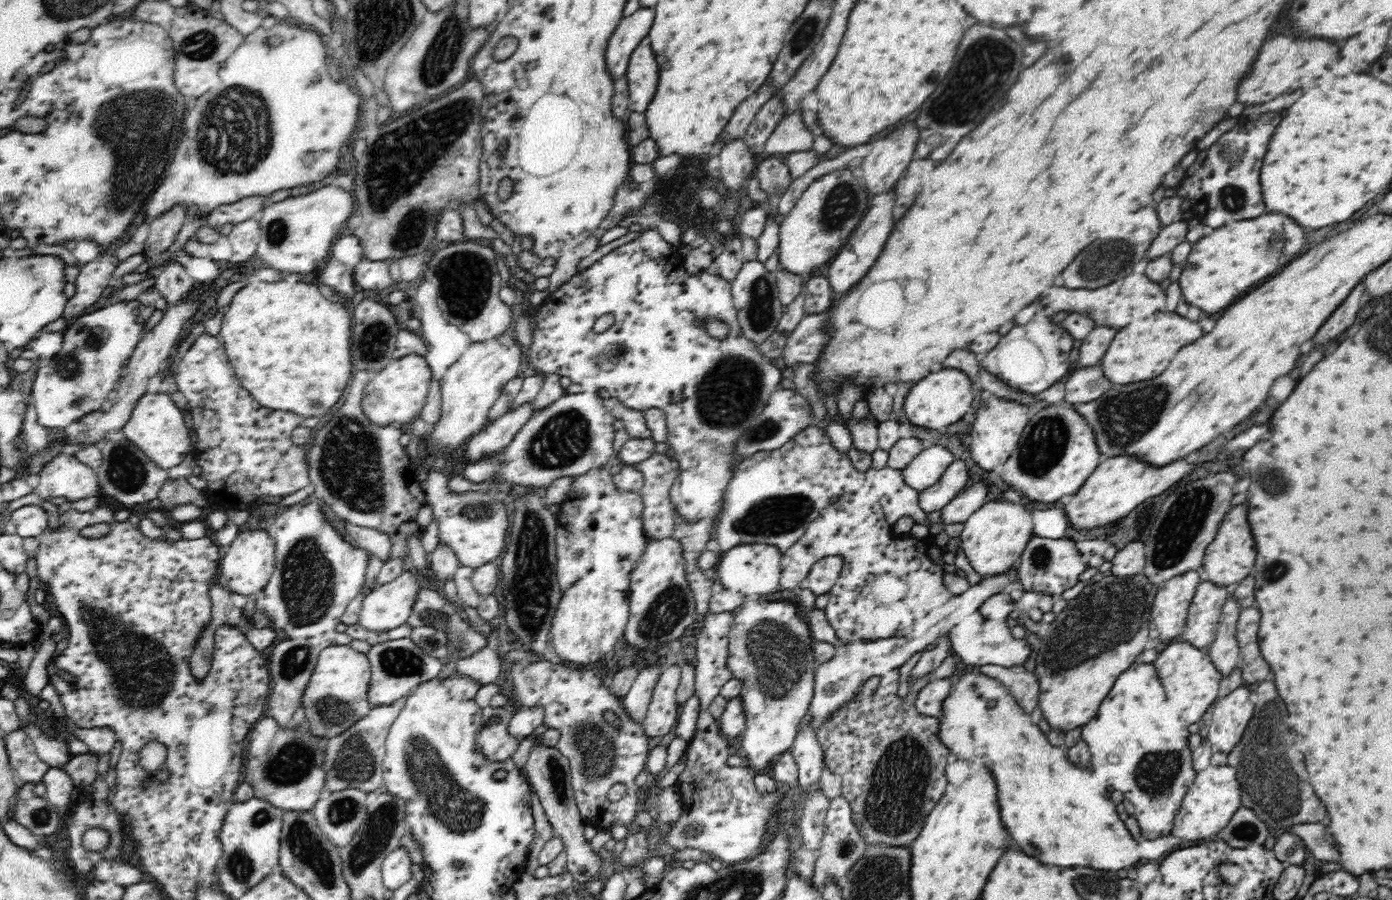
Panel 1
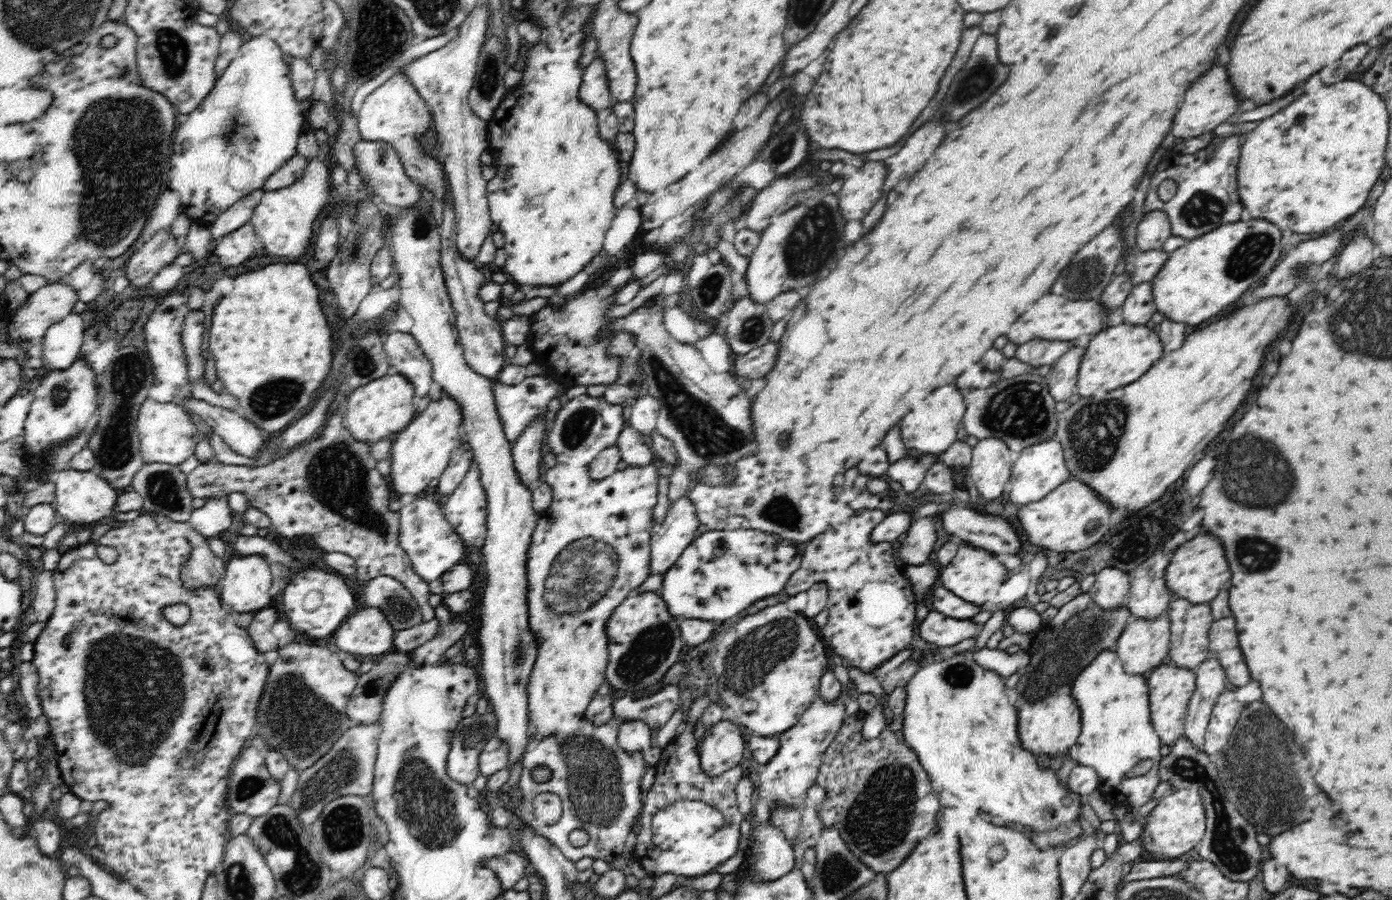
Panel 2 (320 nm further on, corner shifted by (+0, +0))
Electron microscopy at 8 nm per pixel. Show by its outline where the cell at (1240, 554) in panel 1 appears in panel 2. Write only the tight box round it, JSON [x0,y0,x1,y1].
[1164,534,1230,604]

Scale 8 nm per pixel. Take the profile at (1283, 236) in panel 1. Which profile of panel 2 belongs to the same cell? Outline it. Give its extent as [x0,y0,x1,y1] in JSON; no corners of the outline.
[1152,218,1280,326]

